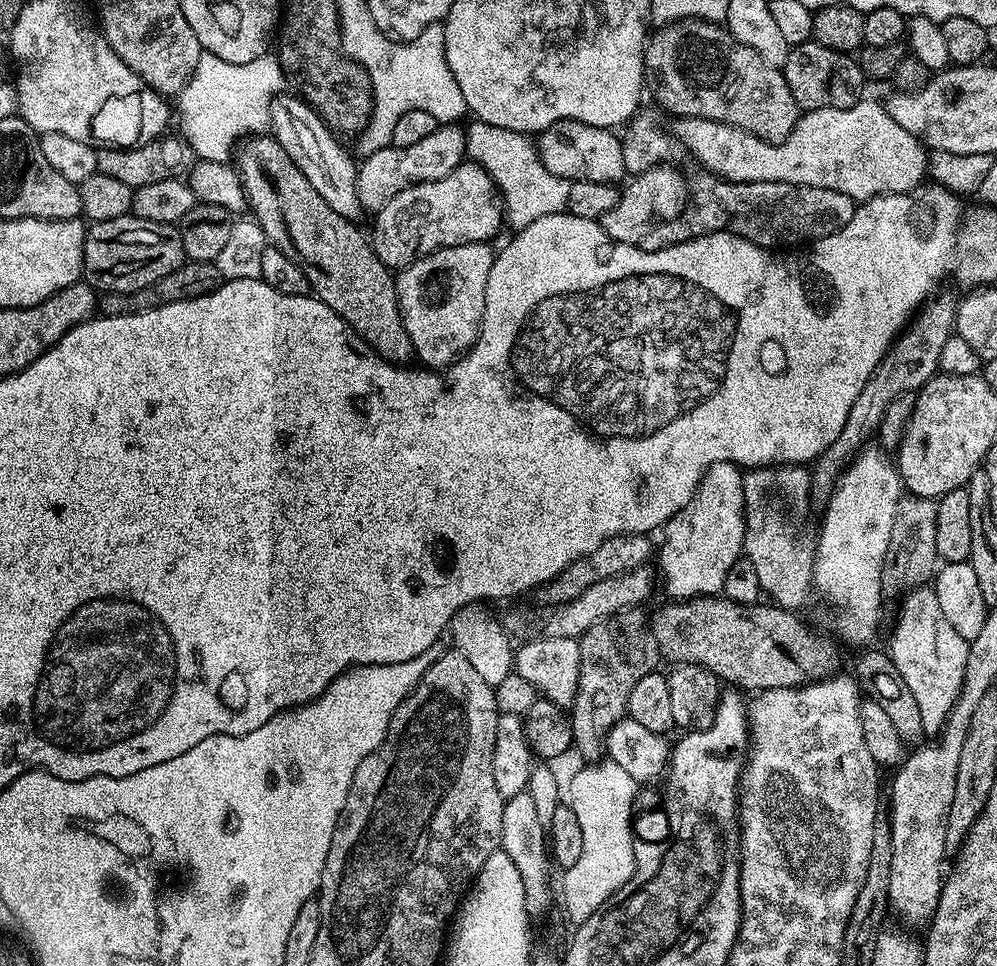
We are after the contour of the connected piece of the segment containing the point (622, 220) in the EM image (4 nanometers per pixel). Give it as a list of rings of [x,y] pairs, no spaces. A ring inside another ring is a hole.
[[[669,166],[648,168],[637,172],[623,185],[614,210],[610,210],[599,221],[618,244],[639,244],[640,239],[663,220],[672,220],[688,202],[688,181],[685,173]],[[628,184],[628,185],[627,185]]]

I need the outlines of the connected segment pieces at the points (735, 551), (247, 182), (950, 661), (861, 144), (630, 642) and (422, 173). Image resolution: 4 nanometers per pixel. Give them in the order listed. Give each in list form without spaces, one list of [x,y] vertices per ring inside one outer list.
[[[714,462],[714,466],[710,466],[710,470],[706,470],[702,482],[696,488],[694,498],[690,498],[690,502],[686,502],[686,506],[682,510],[678,510],[678,514],[674,514],[674,518],[668,520],[662,529],[662,535],[664,535],[664,545],[661,548],[659,545],[658,560],[660,556],[660,566],[664,570],[664,588],[672,595],[669,597],[673,601],[692,600],[695,596],[714,596],[723,593],[726,574],[730,574],[730,566],[734,566],[734,562],[741,559],[744,550],[744,472],[730,462]]]
[[[253,134],[247,137],[239,145],[235,156],[234,164],[238,169],[240,182],[244,185],[248,208],[256,223],[262,226],[269,245],[285,252],[298,265],[302,274],[306,274],[316,299],[337,312],[383,360],[391,360],[401,366],[407,365],[414,353],[410,334],[406,334],[406,326],[400,313],[396,276],[393,269],[387,268],[378,254],[374,254],[371,239],[365,233],[363,236],[355,228],[357,225],[353,221],[338,214],[338,210],[334,210],[330,202],[326,202],[326,198],[322,198],[318,190],[314,190],[314,186],[310,186],[306,174],[302,174],[302,170],[294,166],[290,154],[286,154],[286,150],[282,150],[280,143],[271,135]]]
[[[935,587],[913,588],[900,602],[900,613],[892,628],[892,641],[886,648],[898,674],[902,674],[902,682],[906,682],[914,693],[918,710],[922,710],[925,733],[939,734],[949,723],[964,685],[969,641],[964,640],[962,634],[950,626],[950,618],[942,614]]]
[[[862,98],[849,108],[823,108],[804,112],[794,130],[780,144],[758,138],[733,124],[714,122],[706,118],[682,116],[673,119],[670,132],[680,139],[680,144],[697,160],[699,167],[713,172],[724,180],[734,182],[790,182],[802,186],[818,186],[826,190],[838,190],[850,199],[863,202],[887,192],[914,192],[925,183],[928,172],[928,157],[925,145],[910,130],[902,130],[894,118],[890,118],[883,103],[875,104]]]
[[[640,606],[628,608],[608,616],[604,620],[598,620],[579,638],[580,678],[576,691],[576,701],[572,703],[570,709],[570,717],[572,719],[575,751],[580,751],[585,756],[583,758],[585,761],[596,762],[605,755],[608,731],[619,720],[625,719],[630,702],[630,692],[634,690],[634,686],[638,686],[639,680],[646,678],[646,674],[657,671],[661,667],[660,647],[650,627],[649,613],[644,613],[644,610]]]
[[[458,124],[438,126],[434,134],[414,142],[409,148],[386,147],[370,156],[364,156],[356,173],[356,189],[361,209],[379,210],[402,190],[422,182],[434,182],[444,178],[463,163],[467,153],[467,133]]]

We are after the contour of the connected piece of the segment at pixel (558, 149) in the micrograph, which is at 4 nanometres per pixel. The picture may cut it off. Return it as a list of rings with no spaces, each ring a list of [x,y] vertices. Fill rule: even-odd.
[[[560,120],[545,132],[539,133],[538,147],[546,168],[552,174],[558,174],[567,180],[616,184],[625,179],[626,169],[622,162],[620,136],[611,128],[590,126],[577,120]]]

